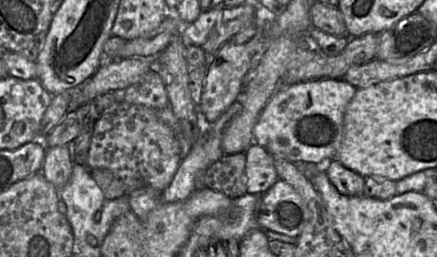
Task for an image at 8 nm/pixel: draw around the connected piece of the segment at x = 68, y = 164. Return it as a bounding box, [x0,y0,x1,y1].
[41,145,73,190]

